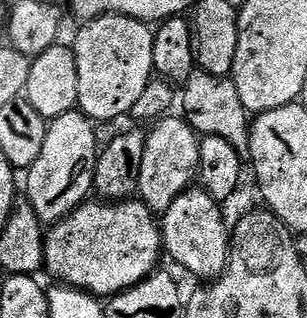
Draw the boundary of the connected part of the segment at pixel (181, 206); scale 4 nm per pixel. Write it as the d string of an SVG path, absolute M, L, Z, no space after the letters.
M188 189L169 205L169 209L162 212L161 230L163 232L163 245L166 254L171 254L171 259L179 267L184 267L191 275L203 279L199 281L211 281L216 277L222 276L227 270L227 257L231 250L231 241L229 238L229 223L223 220L224 208L215 202L215 198L209 192L202 189Z

